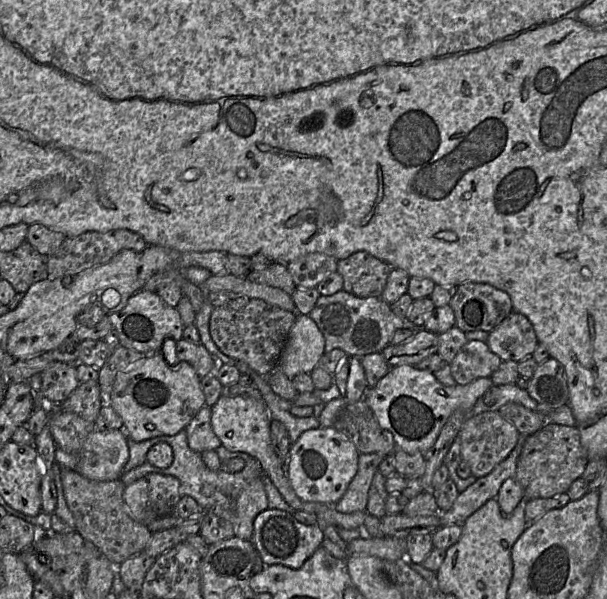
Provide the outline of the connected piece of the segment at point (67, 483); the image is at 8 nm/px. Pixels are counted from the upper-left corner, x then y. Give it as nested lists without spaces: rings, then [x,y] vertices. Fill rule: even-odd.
[[[66,467],[61,468],[61,480],[66,502],[76,522],[75,530],[91,541],[111,562],[122,563],[144,550],[152,532],[147,525],[128,514],[123,499],[125,485],[120,479],[89,480],[76,470]]]

